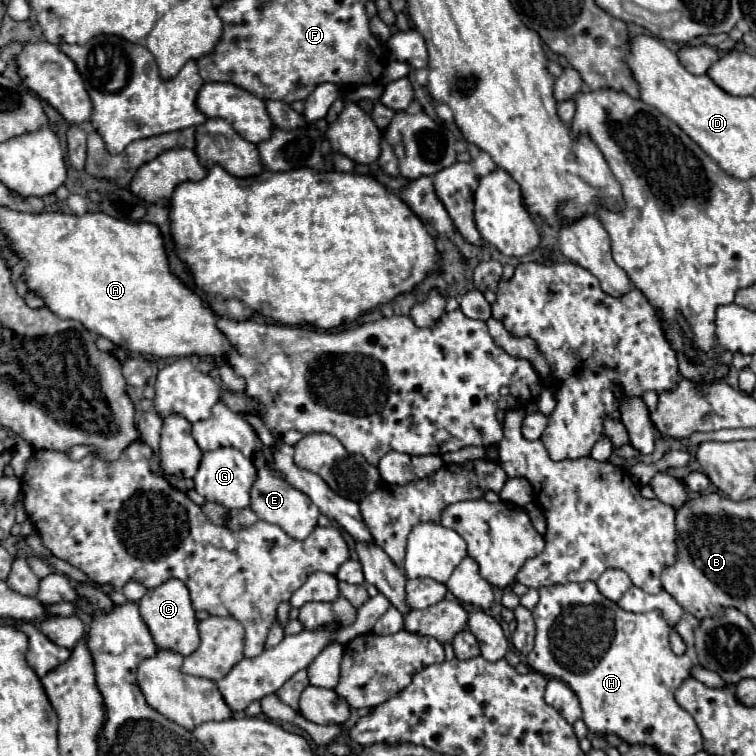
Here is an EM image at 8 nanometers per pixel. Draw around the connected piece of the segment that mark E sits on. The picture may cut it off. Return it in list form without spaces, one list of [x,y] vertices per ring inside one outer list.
[[[266,462],[258,464],[258,478],[256,478],[256,482],[254,482],[250,508],[256,512],[256,516],[258,516],[260,520],[280,526],[288,536],[292,536],[292,538],[296,538],[296,540],[308,538],[310,532],[316,528],[318,516],[320,516],[318,506],[314,506],[312,500],[310,500],[306,494],[302,494],[300,490],[292,488],[284,478],[276,476],[276,474],[268,468]]]

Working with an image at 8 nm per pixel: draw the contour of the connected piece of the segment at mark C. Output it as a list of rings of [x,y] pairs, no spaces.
[[[172,578],[158,588],[146,590],[144,598],[138,602],[138,608],[140,608],[142,620],[146,622],[158,648],[172,650],[172,652],[178,652],[182,656],[190,656],[198,648],[198,642],[200,642],[198,622],[194,618],[194,608],[192,608],[188,588],[184,582]]]

